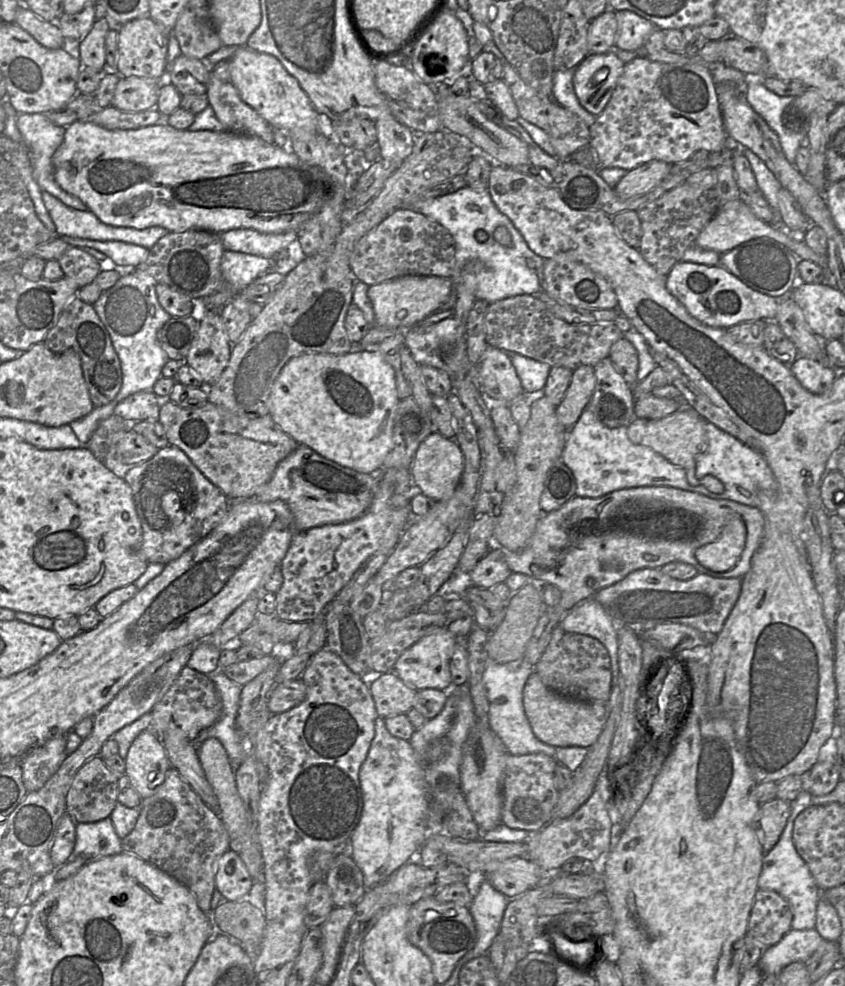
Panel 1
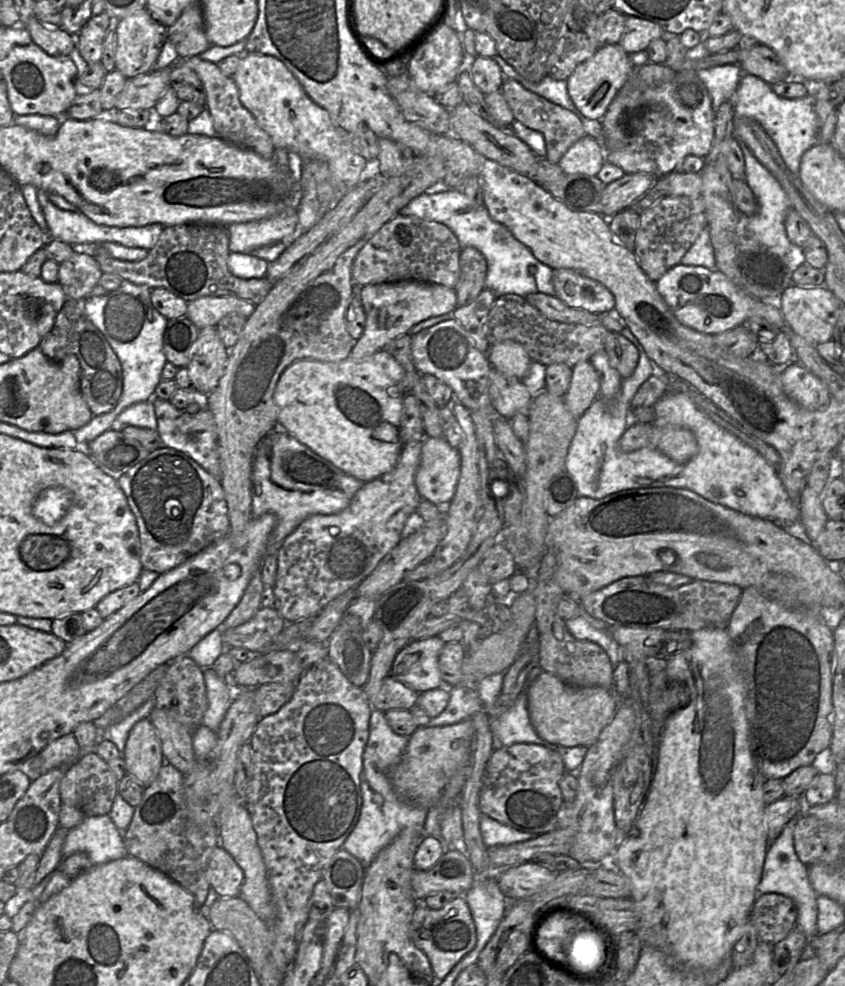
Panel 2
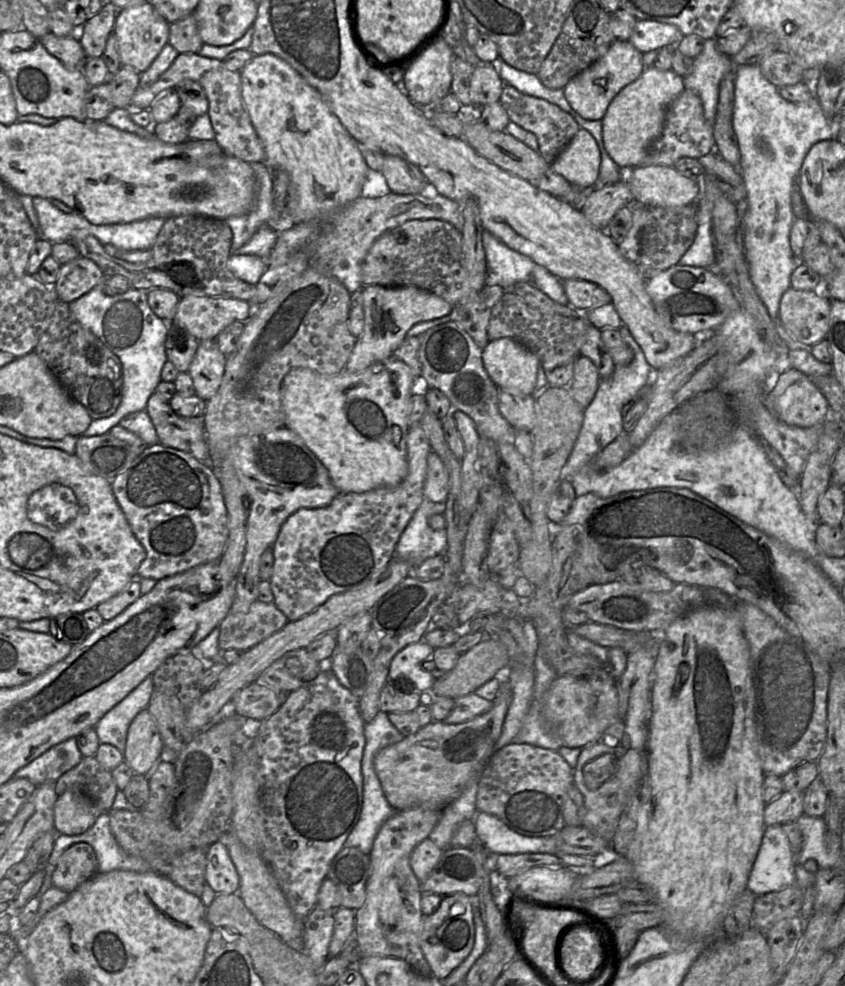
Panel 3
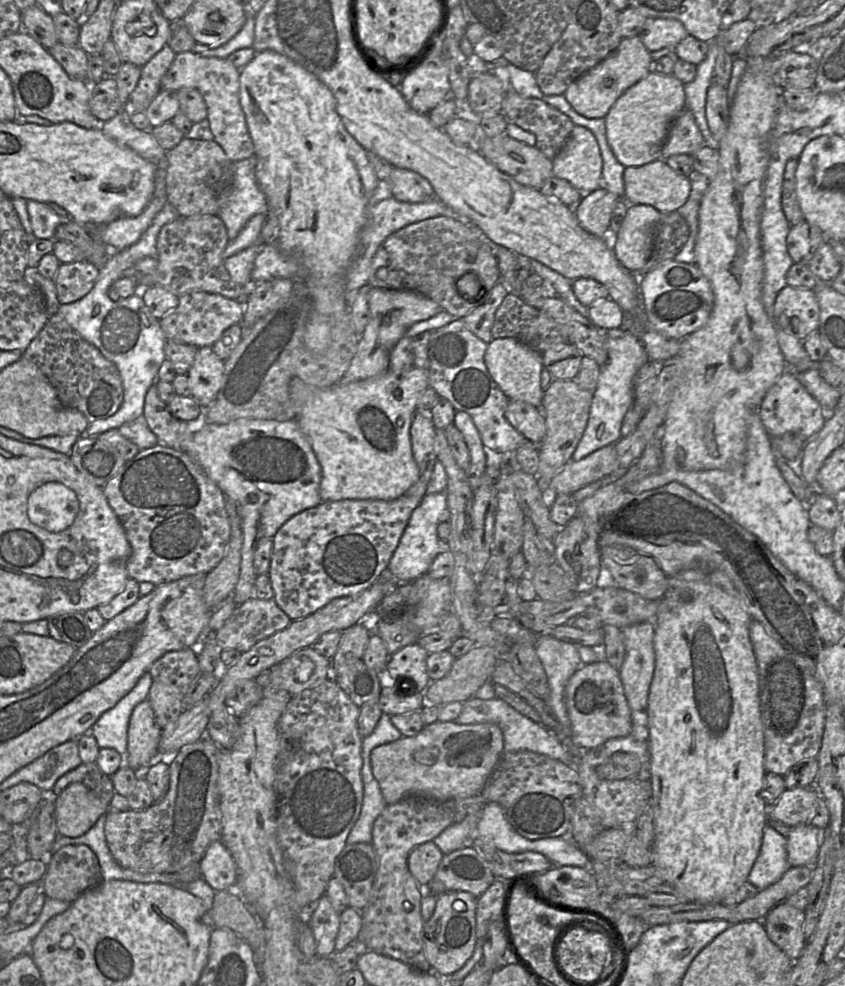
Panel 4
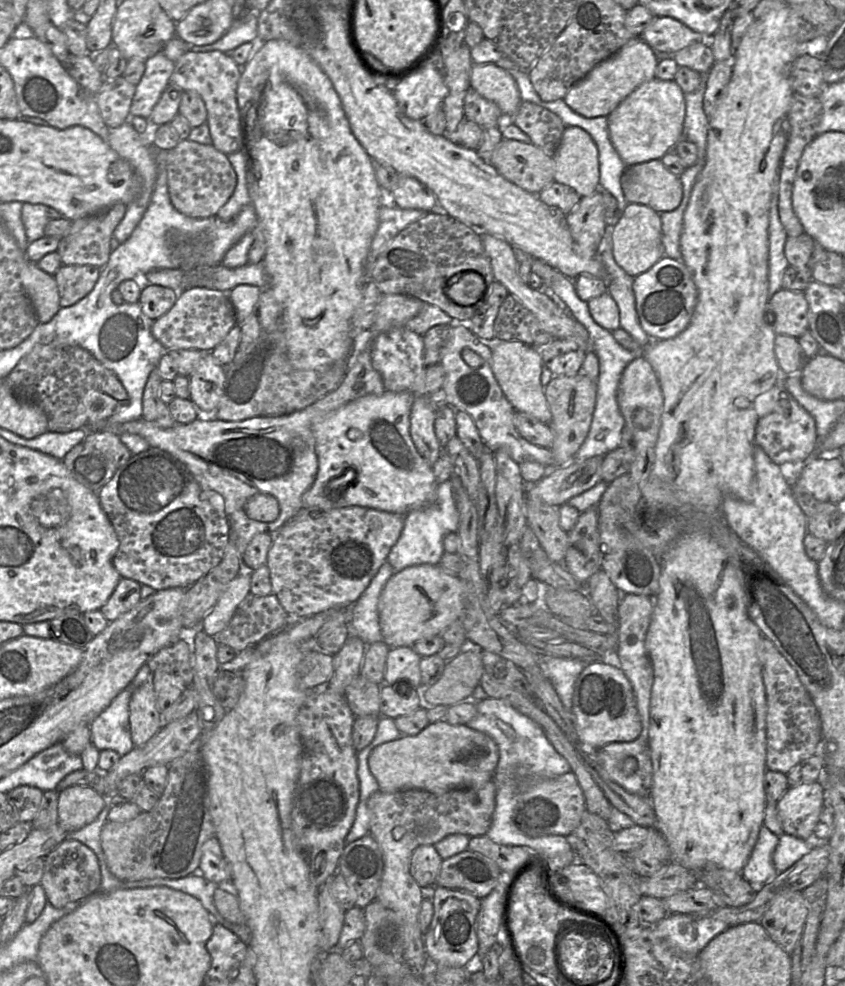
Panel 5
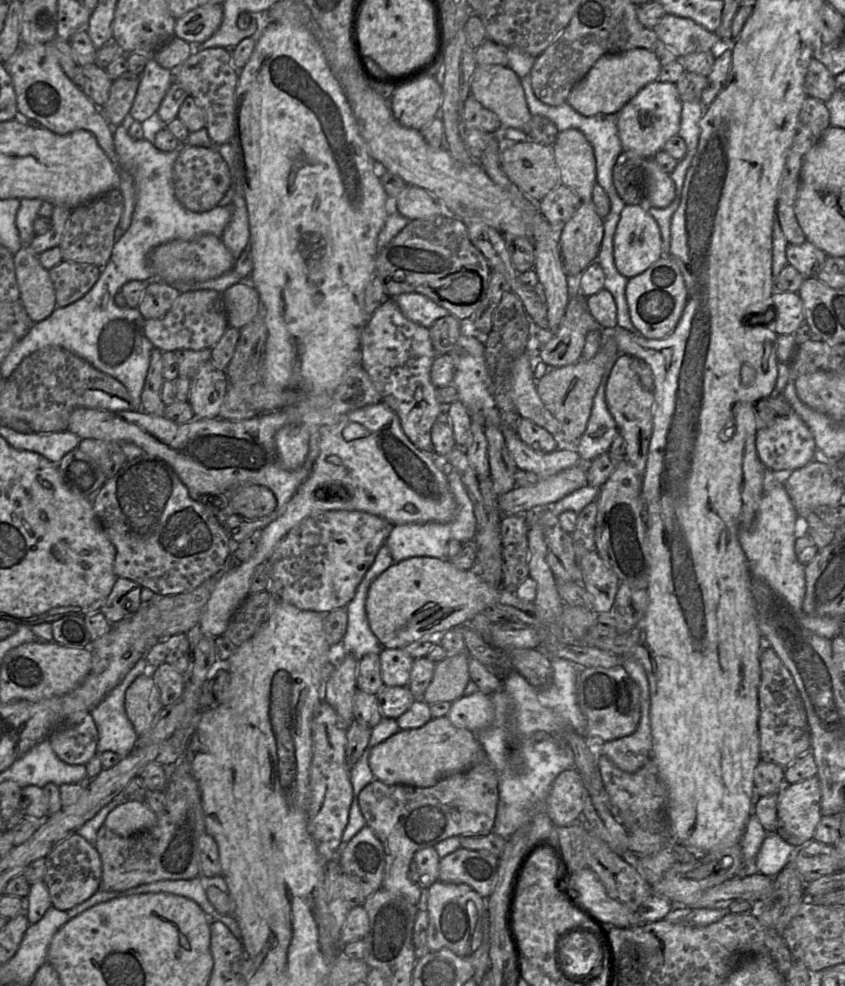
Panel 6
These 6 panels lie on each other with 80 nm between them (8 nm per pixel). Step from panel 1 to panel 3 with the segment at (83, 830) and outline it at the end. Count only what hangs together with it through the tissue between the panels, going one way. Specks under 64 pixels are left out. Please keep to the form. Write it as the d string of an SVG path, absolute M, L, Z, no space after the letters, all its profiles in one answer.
M102 813L94 825L80 835L57 835L46 865L55 867L63 852L77 843L86 843L92 847L96 854L98 873L108 873L114 870L138 873L151 871L145 860L127 855L118 845L110 829L108 813Z

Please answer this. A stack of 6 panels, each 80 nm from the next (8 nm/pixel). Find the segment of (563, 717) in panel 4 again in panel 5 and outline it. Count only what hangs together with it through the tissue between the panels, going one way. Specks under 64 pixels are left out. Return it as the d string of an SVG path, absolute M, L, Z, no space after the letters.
M541 657L540 668L551 681L564 708L572 714L575 683L586 662L566 657Z

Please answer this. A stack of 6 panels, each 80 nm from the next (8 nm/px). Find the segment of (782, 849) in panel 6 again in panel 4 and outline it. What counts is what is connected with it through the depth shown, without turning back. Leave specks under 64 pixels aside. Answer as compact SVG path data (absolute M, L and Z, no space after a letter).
M811 823L800 824L787 836L787 861L791 867L811 866L817 859L822 844L822 831Z

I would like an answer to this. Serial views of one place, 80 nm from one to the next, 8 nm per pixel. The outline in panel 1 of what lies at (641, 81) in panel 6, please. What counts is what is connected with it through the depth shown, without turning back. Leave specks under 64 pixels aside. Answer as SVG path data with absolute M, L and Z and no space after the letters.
M614 49L602 54L589 54L576 68L573 77L575 94L580 104L594 116L599 115L623 73L625 63Z

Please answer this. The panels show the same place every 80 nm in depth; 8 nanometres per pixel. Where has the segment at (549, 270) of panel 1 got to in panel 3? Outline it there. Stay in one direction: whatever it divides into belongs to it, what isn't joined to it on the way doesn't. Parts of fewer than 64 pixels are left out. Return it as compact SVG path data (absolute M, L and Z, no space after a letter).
M579 279L562 281L569 304L580 312L612 303L610 294L598 284Z

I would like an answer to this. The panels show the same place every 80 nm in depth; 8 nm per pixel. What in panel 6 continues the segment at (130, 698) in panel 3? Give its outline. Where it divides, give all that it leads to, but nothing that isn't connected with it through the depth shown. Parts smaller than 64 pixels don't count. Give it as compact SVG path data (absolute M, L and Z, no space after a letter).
M145 657L141 658L135 666L128 672L120 684L92 710L91 715L96 724L99 740L97 744L97 753L112 751L117 753L121 758L126 757L135 749L135 742L138 735L127 717L125 710L125 694L132 682L140 675L150 671L150 666Z

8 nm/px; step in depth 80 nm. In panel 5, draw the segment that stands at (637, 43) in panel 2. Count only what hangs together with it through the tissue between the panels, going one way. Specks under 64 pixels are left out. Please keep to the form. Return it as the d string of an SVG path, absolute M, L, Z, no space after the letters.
M668 16L654 18L639 37L654 53L655 51L675 53L691 44L706 40L702 34Z

